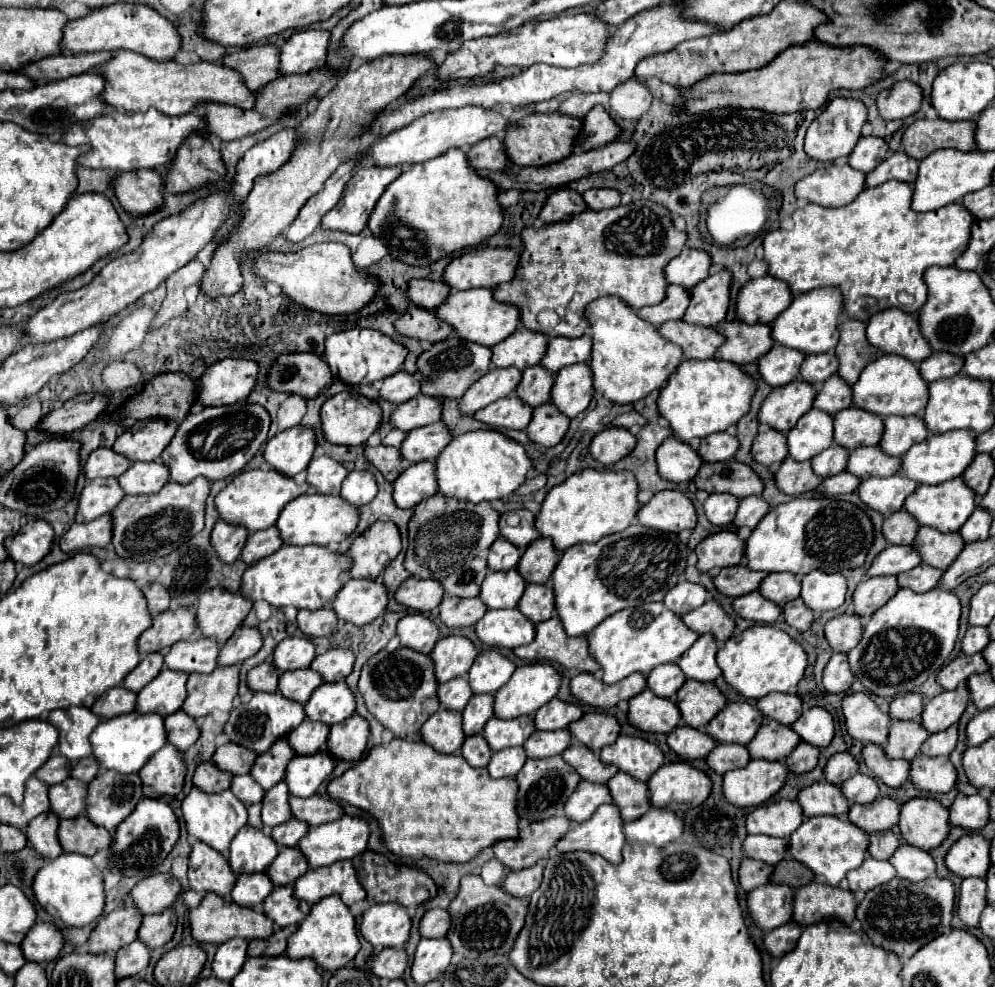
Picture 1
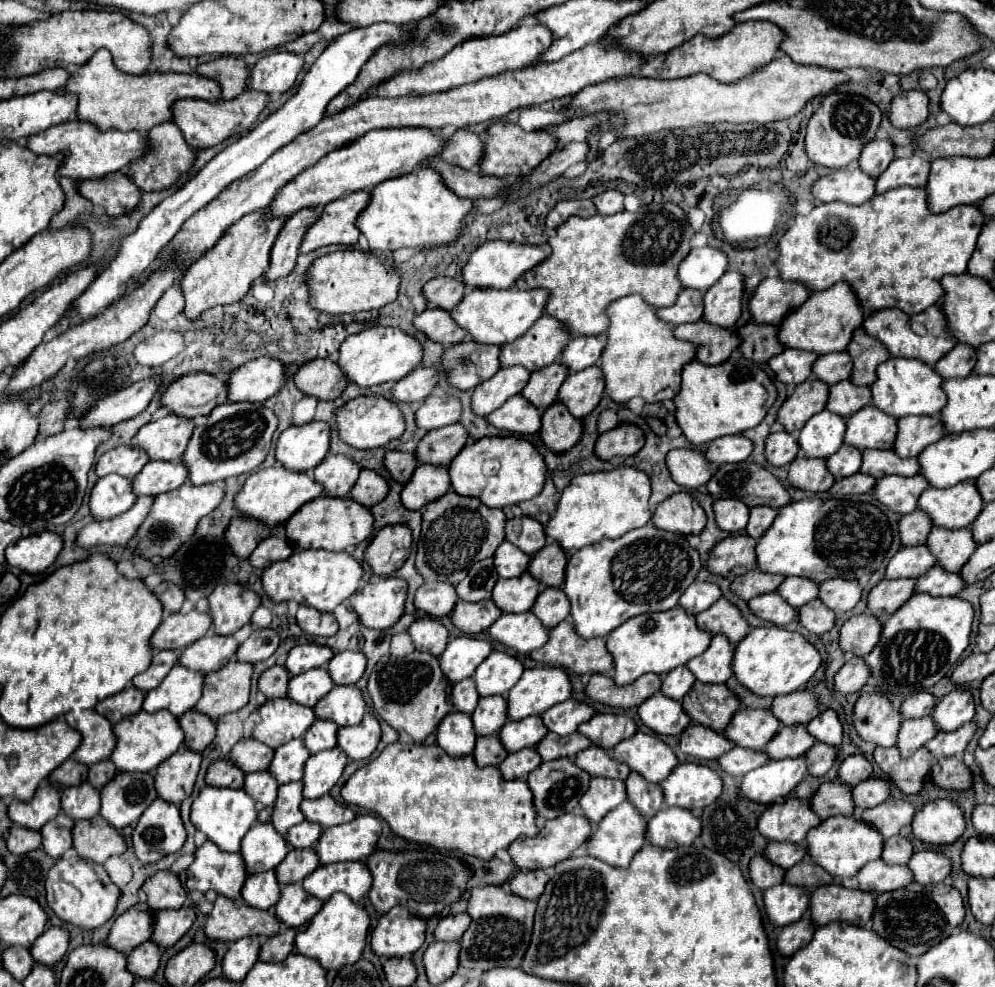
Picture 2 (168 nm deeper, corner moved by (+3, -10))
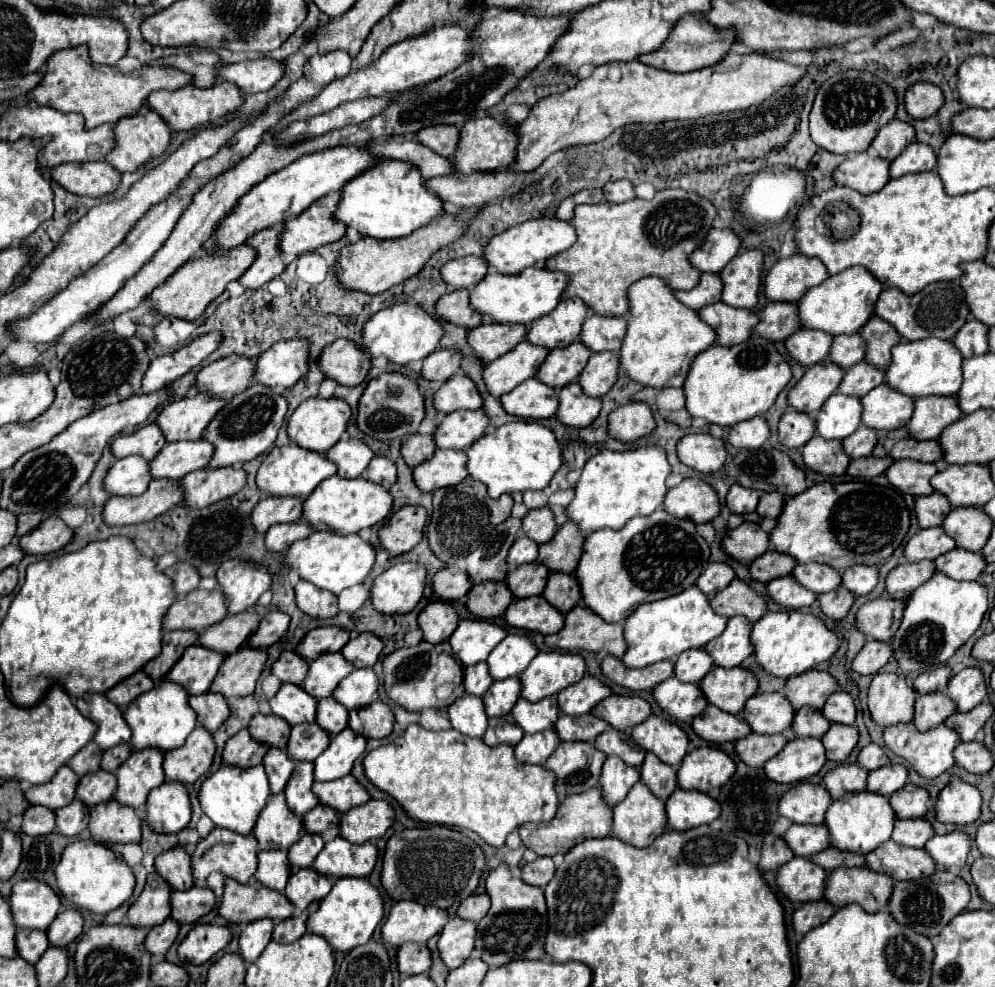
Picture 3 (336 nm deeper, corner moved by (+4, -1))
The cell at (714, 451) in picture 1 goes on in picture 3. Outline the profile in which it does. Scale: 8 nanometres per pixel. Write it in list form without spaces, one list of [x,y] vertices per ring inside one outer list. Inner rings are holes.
[[[756,416],[748,422],[734,424],[728,432],[728,444],[734,448],[754,450],[754,448],[760,448],[768,436],[770,436],[770,430],[768,430],[766,420]]]

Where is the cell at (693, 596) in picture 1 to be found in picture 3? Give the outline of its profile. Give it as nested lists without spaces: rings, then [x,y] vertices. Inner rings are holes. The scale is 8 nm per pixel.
[[[712,562],[706,566],[706,570],[700,574],[700,580],[696,582],[696,586],[700,588],[702,594],[706,594],[708,598],[712,598],[714,594],[718,594],[724,586],[728,586],[734,580],[734,572],[730,566],[720,564],[720,562]]]

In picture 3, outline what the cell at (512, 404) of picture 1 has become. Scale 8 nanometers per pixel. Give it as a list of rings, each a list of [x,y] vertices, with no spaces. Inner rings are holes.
[[[528,378],[508,394],[500,396],[504,410],[522,420],[542,420],[556,414],[556,390],[536,378]]]

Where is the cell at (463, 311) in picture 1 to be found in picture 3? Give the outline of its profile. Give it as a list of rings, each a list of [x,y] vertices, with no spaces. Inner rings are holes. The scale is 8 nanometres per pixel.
[[[526,268],[516,276],[504,276],[498,272],[488,272],[484,280],[480,280],[470,290],[470,304],[480,312],[486,320],[496,324],[530,324],[532,320],[552,312],[560,302],[560,294],[566,288],[566,274],[552,272],[544,268]]]

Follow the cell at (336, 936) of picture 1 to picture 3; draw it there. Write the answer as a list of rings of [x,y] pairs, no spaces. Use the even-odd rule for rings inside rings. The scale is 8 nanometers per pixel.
[[[340,878],[334,882],[330,894],[320,900],[320,908],[308,918],[308,932],[322,936],[336,952],[350,952],[370,940],[372,932],[384,916],[384,902],[366,878]]]

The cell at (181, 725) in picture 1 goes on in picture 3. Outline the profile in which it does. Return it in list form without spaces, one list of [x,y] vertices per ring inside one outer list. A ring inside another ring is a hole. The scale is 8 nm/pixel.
[[[200,694],[200,696],[190,696],[188,704],[192,706],[192,710],[198,716],[198,724],[208,728],[208,732],[216,732],[216,728],[220,728],[220,724],[228,718],[230,710],[226,700],[220,694]],[[220,704],[222,704],[222,722],[220,722]]]

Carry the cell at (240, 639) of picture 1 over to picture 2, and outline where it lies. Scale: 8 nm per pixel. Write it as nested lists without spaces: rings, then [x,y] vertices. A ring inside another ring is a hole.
[[[257,629],[251,633],[251,637],[241,643],[237,651],[237,661],[245,663],[257,663],[269,659],[275,649],[279,647],[279,633],[273,629]]]

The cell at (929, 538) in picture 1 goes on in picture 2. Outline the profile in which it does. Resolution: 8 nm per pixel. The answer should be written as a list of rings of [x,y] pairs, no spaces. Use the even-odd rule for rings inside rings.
[[[933,527],[927,539],[929,551],[939,559],[939,565],[951,573],[959,573],[961,567],[969,561],[977,543],[971,529],[939,529]]]

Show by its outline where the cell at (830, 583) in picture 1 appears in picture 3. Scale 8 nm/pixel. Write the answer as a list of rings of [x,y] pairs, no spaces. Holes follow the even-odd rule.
[[[852,566],[842,570],[842,588],[848,588],[854,596],[868,594],[878,582],[878,566]]]

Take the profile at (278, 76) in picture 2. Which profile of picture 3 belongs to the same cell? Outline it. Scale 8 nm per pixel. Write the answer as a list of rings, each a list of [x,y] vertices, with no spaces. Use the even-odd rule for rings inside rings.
[[[256,58],[238,64],[226,64],[218,70],[218,76],[234,82],[244,94],[270,90],[286,72],[284,62],[274,58]]]

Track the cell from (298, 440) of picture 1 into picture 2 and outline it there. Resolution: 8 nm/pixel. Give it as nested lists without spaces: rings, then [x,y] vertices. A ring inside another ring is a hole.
[[[325,421],[287,427],[277,441],[277,461],[293,471],[315,469],[329,453],[331,427]]]

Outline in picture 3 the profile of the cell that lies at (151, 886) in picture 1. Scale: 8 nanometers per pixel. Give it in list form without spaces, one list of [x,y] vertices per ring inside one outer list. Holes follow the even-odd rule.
[[[172,848],[156,858],[156,872],[172,886],[172,890],[192,888],[190,854],[184,848]]]

